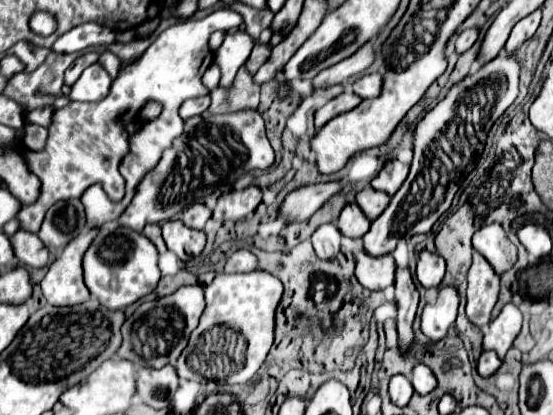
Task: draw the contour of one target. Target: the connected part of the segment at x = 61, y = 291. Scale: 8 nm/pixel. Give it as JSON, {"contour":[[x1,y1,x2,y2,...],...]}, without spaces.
{"contour":[[99,229,79,233,79,237,71,239,49,265,49,271,41,281,41,291,51,305,71,307,89,299,89,289,83,283,81,261,97,233]]}

